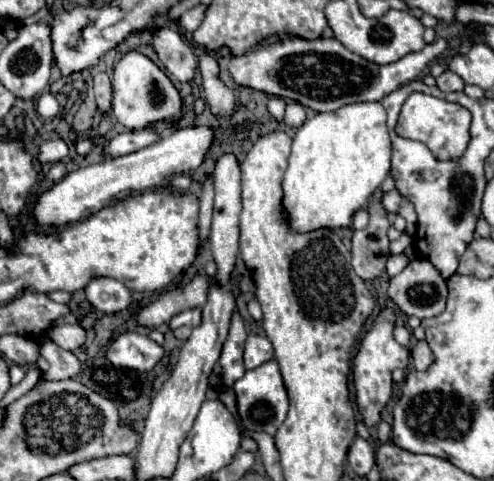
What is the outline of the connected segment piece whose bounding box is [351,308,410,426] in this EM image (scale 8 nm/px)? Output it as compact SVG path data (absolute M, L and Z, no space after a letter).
M384 308L376 318L374 326L362 338L358 354L352 359L351 375L355 384L355 401L358 402L358 410L366 426L374 426L380 422L380 412L392 396L392 370L408 368L410 350L394 340L392 330L394 330L394 314L390 308Z

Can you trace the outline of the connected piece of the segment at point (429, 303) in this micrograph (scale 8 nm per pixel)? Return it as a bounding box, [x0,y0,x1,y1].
[388,260,448,318]

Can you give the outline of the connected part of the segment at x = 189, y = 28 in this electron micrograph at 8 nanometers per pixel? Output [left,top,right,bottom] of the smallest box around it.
[178,4,206,32]

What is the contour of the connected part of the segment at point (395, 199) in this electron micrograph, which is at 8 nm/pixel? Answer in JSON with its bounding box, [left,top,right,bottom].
[382,190,402,214]

